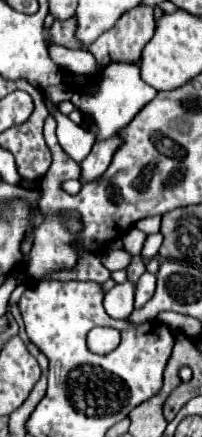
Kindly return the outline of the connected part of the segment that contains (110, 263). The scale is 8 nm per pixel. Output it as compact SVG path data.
M126 250L106 252L104 258L102 258L102 264L104 264L110 272L114 272L114 270L124 270L124 268L128 266L128 262L130 262L130 254L128 254Z

